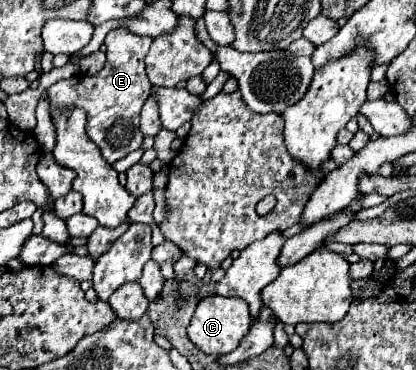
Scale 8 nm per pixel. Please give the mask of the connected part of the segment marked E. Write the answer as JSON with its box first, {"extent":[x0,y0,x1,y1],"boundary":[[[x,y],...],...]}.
{"extent":[48,27,150,163],"boundary":[[[124,27],[112,29],[104,39],[108,59],[98,75],[74,75],[70,79],[56,81],[52,87],[48,87],[50,111],[68,111],[74,107],[86,111],[86,135],[98,145],[104,159],[108,159],[110,163],[116,163],[118,159],[126,157],[142,145],[138,117],[142,105],[150,97],[150,81],[144,65],[144,57],[150,49],[150,43],[150,37],[134,35]]]}

